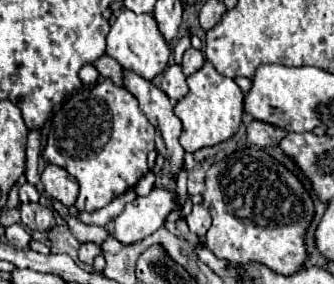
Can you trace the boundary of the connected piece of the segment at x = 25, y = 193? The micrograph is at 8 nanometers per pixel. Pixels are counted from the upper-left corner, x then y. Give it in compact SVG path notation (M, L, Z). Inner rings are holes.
M25 183L25 185L19 187L19 199L21 199L21 203L37 203L39 193L37 193L37 189L33 185Z

